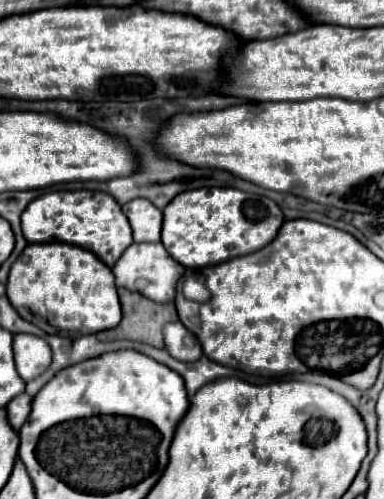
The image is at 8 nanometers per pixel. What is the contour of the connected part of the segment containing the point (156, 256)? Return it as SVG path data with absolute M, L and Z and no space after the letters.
M133 242L121 254L117 264L113 266L117 286L139 292L139 294L143 294L143 296L147 296L155 302L171 302L175 298L175 286L177 286L179 278L183 276L183 272L185 272L185 268L167 254L167 250L163 248L161 242L157 242L157 244L137 244L137 242Z

